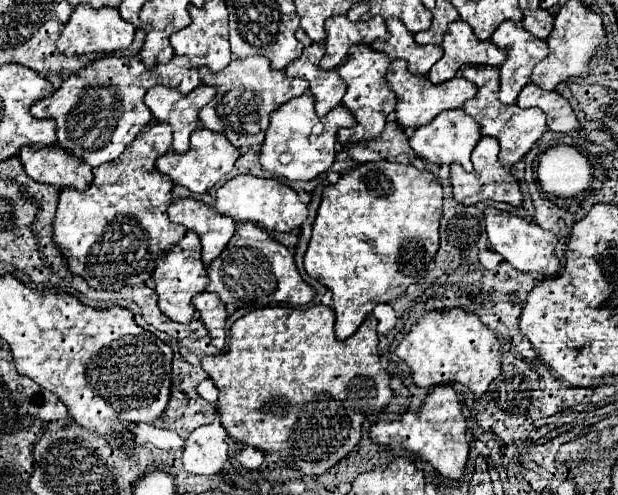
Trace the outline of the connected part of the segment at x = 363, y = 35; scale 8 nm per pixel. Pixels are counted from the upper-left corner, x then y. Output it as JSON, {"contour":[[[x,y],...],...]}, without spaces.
{"contour":[[[331,16],[325,22],[325,56],[319,62],[323,70],[333,70],[347,56],[349,46],[353,44],[371,44],[373,40],[387,40],[389,32],[381,16],[373,16],[365,22],[351,22],[347,16]]]}

